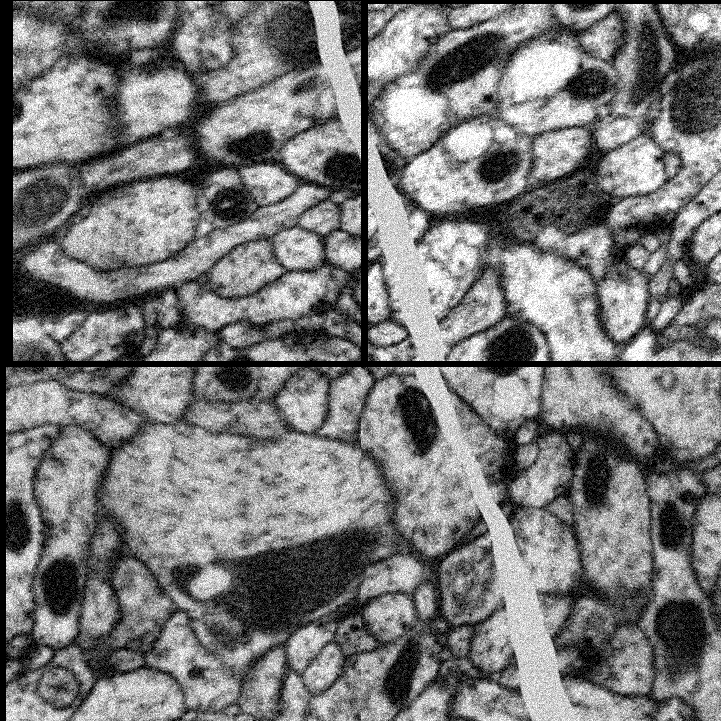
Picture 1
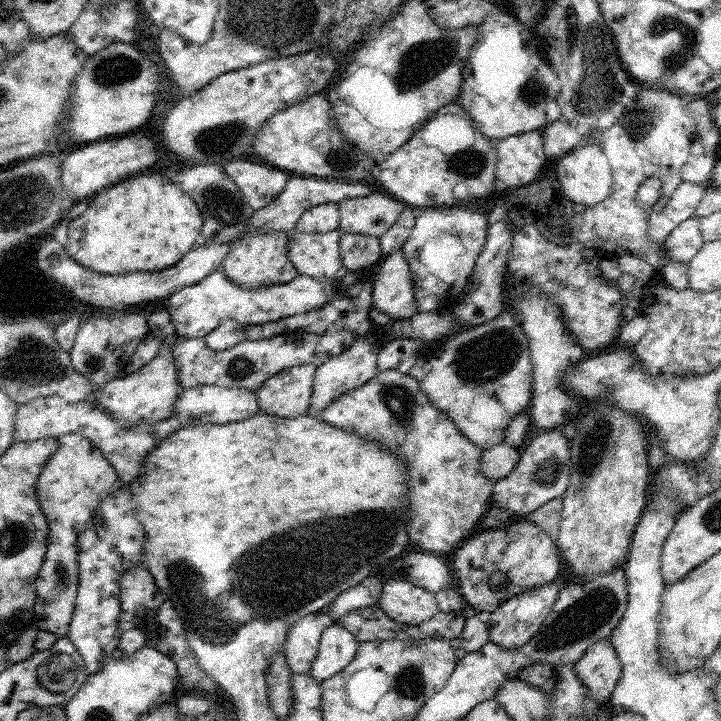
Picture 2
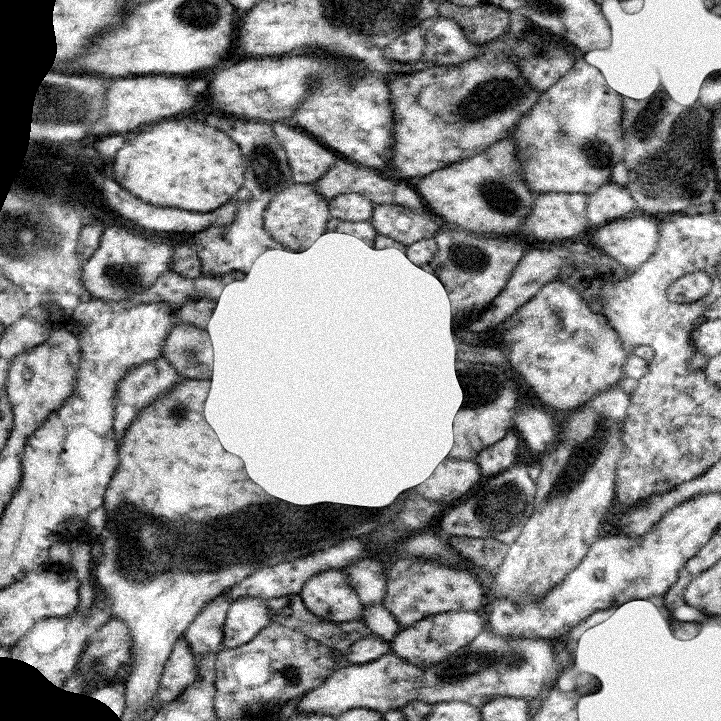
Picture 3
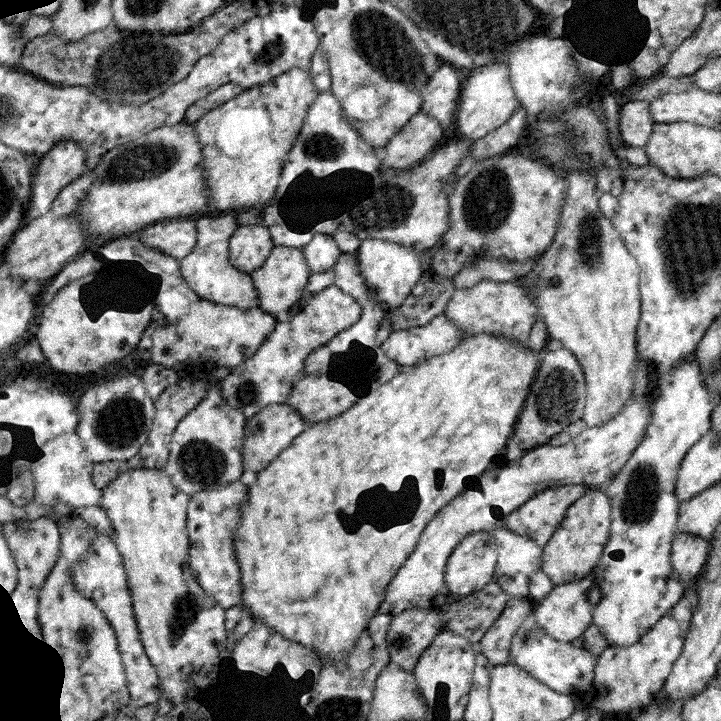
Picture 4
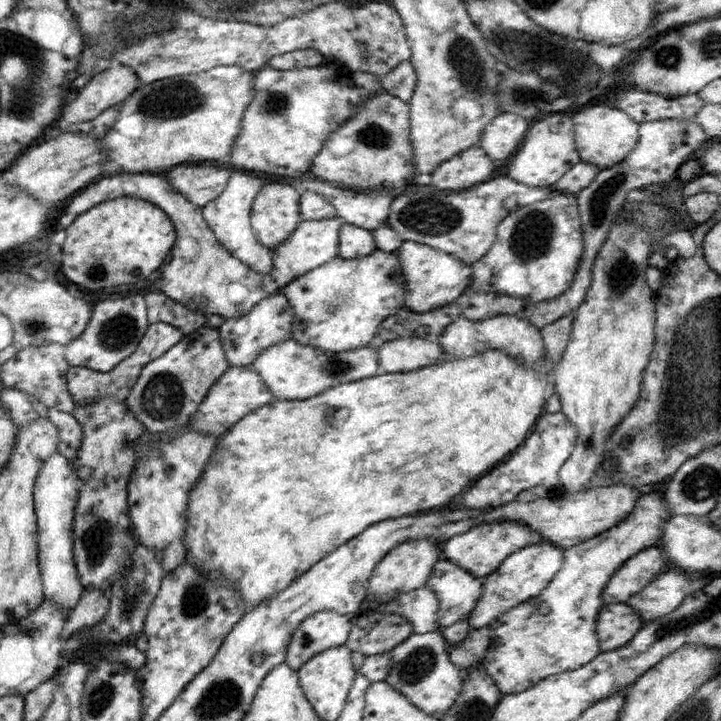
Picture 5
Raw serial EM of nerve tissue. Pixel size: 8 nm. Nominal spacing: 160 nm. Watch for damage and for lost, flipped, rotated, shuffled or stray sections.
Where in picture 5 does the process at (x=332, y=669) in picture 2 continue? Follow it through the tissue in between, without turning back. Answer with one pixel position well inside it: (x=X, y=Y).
(x=322, y=632)

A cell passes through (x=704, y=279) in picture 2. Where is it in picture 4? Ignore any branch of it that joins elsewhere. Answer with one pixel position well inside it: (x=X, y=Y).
(x=686, y=150)

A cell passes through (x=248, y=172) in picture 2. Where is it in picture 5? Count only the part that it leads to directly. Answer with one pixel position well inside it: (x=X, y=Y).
(x=202, y=186)

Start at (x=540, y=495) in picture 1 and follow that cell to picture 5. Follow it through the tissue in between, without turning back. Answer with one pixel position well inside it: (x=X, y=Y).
(x=537, y=464)

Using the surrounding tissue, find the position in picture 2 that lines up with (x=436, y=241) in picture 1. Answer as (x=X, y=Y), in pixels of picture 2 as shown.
(x=431, y=236)

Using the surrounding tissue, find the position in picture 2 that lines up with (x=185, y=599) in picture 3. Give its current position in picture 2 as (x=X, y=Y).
(x=268, y=637)

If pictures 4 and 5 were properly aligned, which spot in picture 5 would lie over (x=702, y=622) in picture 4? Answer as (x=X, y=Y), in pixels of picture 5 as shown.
(x=608, y=699)

